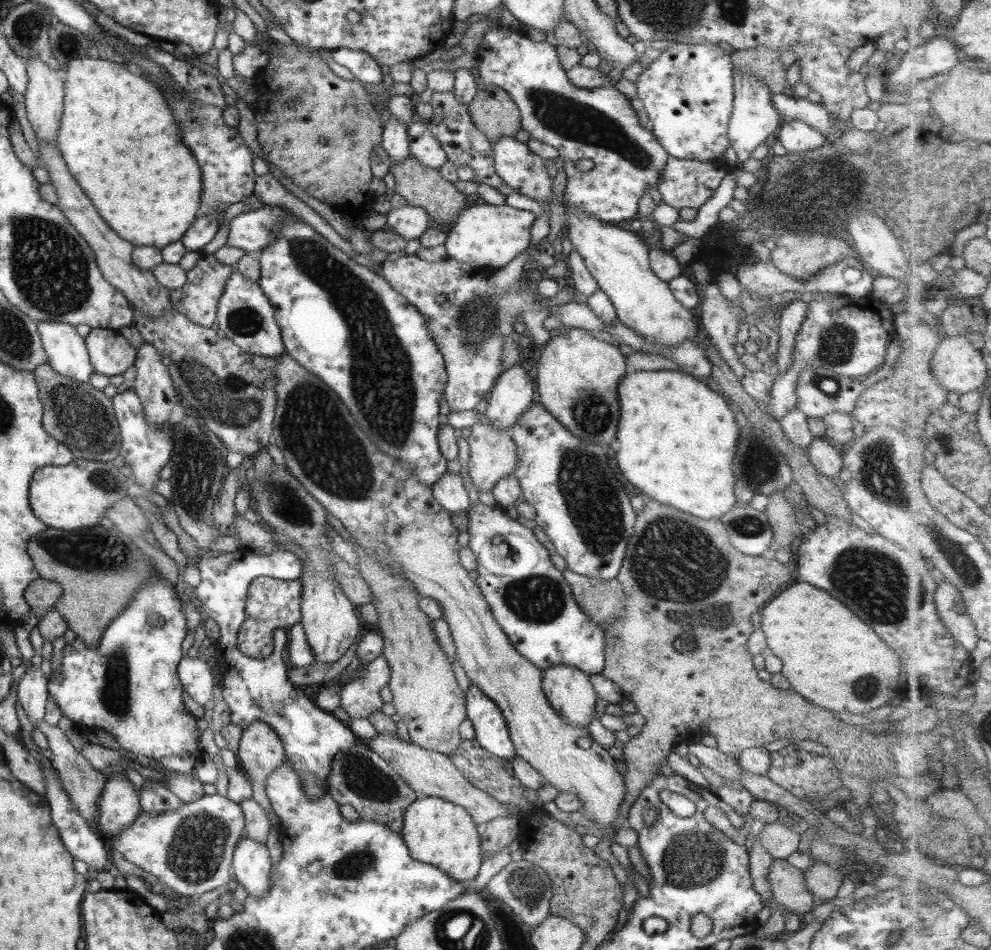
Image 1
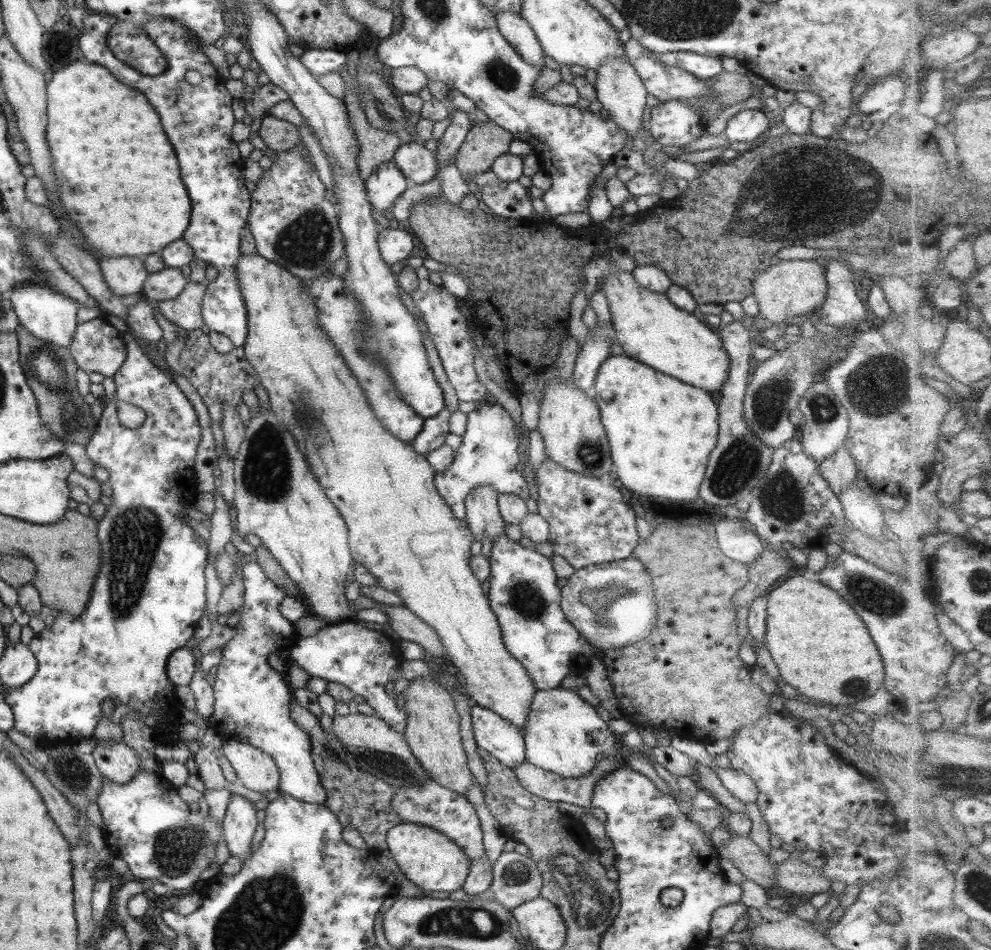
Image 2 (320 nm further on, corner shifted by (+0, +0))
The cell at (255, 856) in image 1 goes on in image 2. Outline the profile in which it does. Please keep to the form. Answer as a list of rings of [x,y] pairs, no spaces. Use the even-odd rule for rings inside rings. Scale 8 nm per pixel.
[[[230,792],[222,818],[221,839],[225,840],[230,856],[236,856],[241,862],[251,854],[248,848],[258,824],[255,811],[252,802]]]

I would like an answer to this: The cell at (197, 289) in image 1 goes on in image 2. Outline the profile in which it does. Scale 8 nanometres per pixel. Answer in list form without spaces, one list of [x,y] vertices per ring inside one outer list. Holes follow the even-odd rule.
[[[205,281],[186,283],[175,298],[158,301],[156,309],[169,322],[184,331],[199,329],[203,325],[200,302],[205,292],[204,286]]]

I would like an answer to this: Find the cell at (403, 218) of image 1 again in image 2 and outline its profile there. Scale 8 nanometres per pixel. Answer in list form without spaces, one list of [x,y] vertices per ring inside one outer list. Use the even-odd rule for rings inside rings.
[[[402,227],[382,228],[377,237],[380,258],[388,265],[396,262],[404,263],[413,247],[413,240]]]

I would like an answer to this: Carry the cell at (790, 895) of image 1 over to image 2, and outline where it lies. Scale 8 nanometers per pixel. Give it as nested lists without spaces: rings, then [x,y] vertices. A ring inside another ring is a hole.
[[[739,835],[731,836],[730,839],[724,841],[720,846],[715,847],[714,850],[718,854],[718,858],[728,860],[734,869],[735,873],[746,880],[749,880],[757,886],[765,890],[775,888],[775,872],[774,865],[770,863],[767,854],[763,854],[759,847],[749,840],[749,837],[742,837]]]

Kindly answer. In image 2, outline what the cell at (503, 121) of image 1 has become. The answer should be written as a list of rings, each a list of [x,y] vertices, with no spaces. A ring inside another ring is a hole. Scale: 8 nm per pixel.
[[[490,121],[472,126],[454,156],[454,165],[467,181],[485,171],[492,162],[508,152],[512,137]]]

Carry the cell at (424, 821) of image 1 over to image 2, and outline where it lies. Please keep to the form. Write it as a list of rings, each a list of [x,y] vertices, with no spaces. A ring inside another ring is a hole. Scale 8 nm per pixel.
[[[403,822],[386,832],[386,849],[403,876],[417,888],[453,892],[459,890],[468,876],[470,861],[457,844],[433,828]]]

